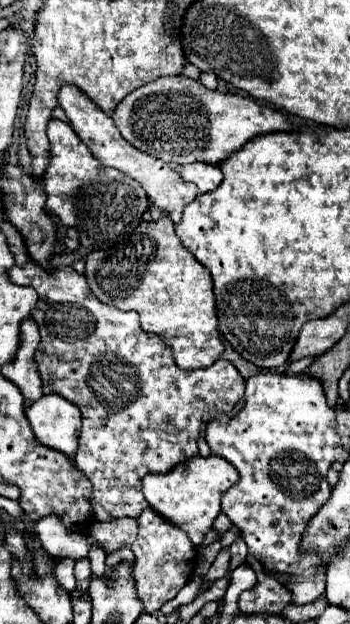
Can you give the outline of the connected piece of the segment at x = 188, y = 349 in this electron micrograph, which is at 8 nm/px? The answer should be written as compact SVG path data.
M162 215L156 221L142 221L134 233L118 245L118 251L92 251L86 255L86 279L92 293L108 305L118 307L120 311L136 311L140 315L140 325L146 333L156 333L170 343L174 349L174 359L180 369L200 369L210 367L220 359L224 343L218 329L216 297L212 287L212 275L182 247L180 239L174 233L174 223L168 215Z

